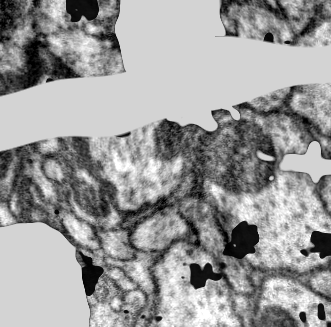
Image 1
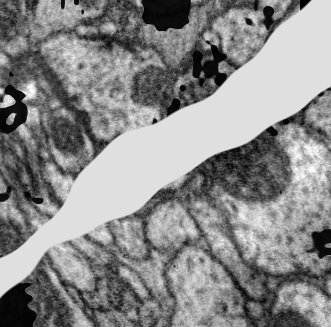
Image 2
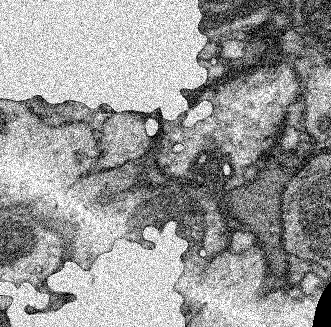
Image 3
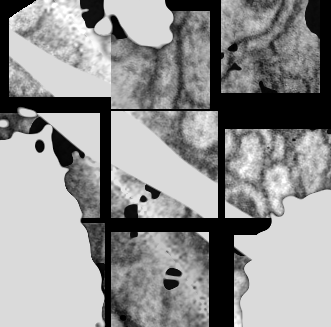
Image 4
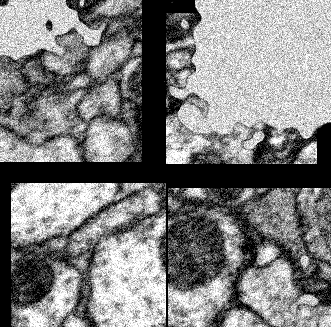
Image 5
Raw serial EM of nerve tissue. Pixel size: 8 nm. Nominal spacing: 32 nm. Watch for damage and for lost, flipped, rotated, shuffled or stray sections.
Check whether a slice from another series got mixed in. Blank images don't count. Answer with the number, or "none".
none

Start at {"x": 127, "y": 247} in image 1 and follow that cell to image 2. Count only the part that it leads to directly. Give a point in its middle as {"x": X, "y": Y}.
{"x": 129, "y": 231}

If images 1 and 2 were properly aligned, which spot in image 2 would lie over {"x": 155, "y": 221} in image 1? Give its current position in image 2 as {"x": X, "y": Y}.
{"x": 167, "y": 214}

